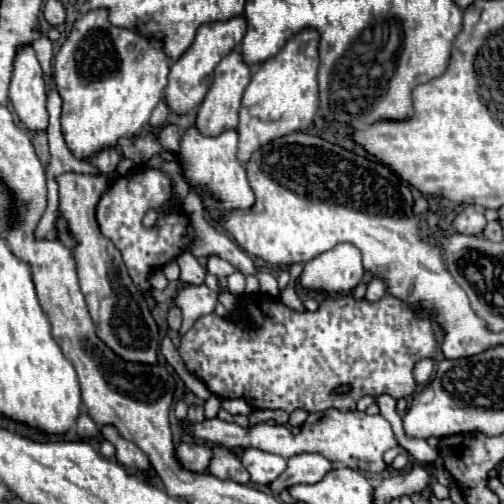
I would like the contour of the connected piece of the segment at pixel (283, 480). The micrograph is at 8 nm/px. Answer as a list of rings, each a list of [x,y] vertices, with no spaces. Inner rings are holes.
[[[301,453],[287,459],[287,469],[269,485],[273,493],[281,493],[297,483],[317,483],[331,469],[331,463],[315,453]]]

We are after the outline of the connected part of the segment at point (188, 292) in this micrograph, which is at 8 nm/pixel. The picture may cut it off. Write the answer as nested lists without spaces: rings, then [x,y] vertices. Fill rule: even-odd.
[[[185,285],[185,287],[179,287],[175,291],[173,301],[183,313],[183,325],[179,329],[179,335],[183,335],[191,329],[191,325],[199,317],[203,317],[215,309],[217,293],[211,291],[207,285],[199,285],[199,287],[197,285]]]

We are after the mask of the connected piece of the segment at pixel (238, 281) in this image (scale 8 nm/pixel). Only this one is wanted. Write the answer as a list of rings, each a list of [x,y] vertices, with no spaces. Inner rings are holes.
[[[230,275],[227,277],[227,283],[233,295],[243,295],[246,286],[244,275]]]

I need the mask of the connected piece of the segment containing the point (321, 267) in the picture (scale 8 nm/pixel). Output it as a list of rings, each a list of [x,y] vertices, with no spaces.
[[[339,243],[305,263],[301,285],[327,293],[351,293],[363,275],[361,251],[351,243]]]

